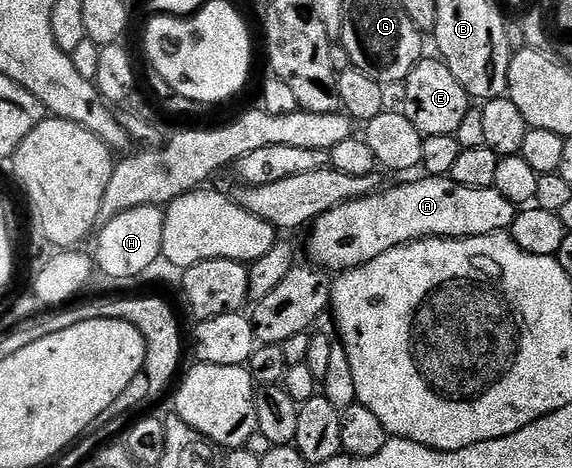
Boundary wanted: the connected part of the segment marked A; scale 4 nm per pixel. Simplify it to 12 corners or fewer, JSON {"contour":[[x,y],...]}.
{"contour":[[449,174],[314,220],[310,257],[348,270],[430,236],[512,229],[518,205]]}

